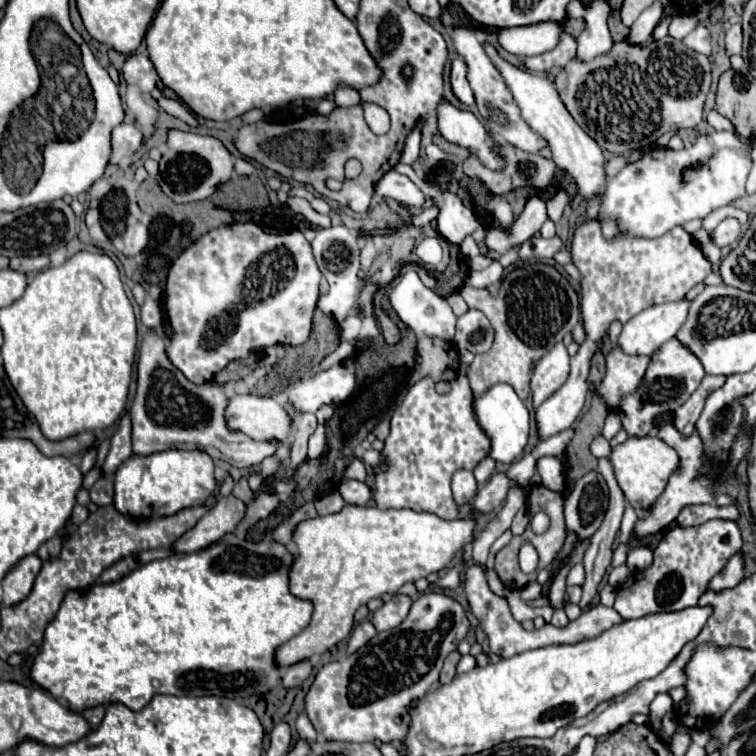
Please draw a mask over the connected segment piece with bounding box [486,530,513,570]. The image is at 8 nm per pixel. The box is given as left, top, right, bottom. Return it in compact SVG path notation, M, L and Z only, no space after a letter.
M507 530L502 536L500 536L492 545L490 548L490 554L488 556L488 560L486 562L486 567L494 570L494 558L496 553L502 549L505 545L508 545L510 543L510 540L512 539L513 535L511 533L511 530Z

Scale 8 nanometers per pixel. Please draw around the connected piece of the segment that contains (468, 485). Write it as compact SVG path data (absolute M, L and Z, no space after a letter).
M458 470L452 476L452 482L454 482L454 500L456 500L458 506L468 504L470 498L476 496L478 484L476 484L476 478L470 470Z

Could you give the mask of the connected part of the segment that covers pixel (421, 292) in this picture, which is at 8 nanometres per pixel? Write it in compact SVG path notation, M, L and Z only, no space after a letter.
M406 272L398 284L392 286L390 294L390 304L396 310L398 318L416 332L416 336L438 336L444 340L452 340L454 338L454 328L456 328L456 316L452 312L452 308L448 306L448 302L438 296L436 292L428 290L422 280L418 278L416 272Z

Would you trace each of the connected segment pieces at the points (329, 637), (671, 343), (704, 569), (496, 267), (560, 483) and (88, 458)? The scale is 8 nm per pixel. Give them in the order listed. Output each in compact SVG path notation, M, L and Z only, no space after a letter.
M344 506L342 512L338 514L330 514L330 516L316 516L312 520L304 520L298 524L296 532L294 532L294 542L298 546L298 556L294 560L294 566L290 570L290 592L298 598L306 598L306 600L312 600L314 602L314 614L312 614L312 620L310 624L306 626L304 632L300 632L298 636L294 636L290 642L282 644L276 652L276 662L278 666L288 666L288 664L294 664L294 662L300 662L300 660L306 660L314 654L322 654L326 650L330 650L334 644L338 644L342 638L346 638L354 626L354 612L358 610L358 606L362 604L368 604L368 600L372 598L380 598L382 594L394 594L400 590L400 586L404 586L406 582L416 582L418 578L426 578L428 574L432 572L442 572L450 562L452 558L456 556L456 552L460 548L464 548L468 542L474 542L474 532L476 532L476 518L468 516L468 518L458 518L458 520L444 520L440 516L436 516L434 512L416 512L416 510L410 510L410 508L404 508L404 510L380 510L376 506Z
M672 338L666 344L662 344L652 354L650 366L648 366L646 376L640 382L638 390L620 398L618 412L620 412L626 432L630 436L648 434L656 426L654 424L656 416L660 416L662 412L670 412L670 410L674 412L678 406L682 406L690 398L690 394L700 386L702 378L704 378L704 368L700 366L700 360L694 354L688 354L688 350L684 350L684 346L680 346L680 342L676 342Z
M708 520L698 526L674 526L670 528L654 550L654 562L630 576L616 590L614 610L622 618L640 618L660 610L682 610L684 606L696 606L700 594L708 588L708 582L726 566L730 556L742 548L740 528L732 520Z
M490 264L484 270L474 270L468 274L466 284L472 288L490 288L490 284L498 282L502 278L502 266L500 264Z
M540 458L538 474L542 478L542 486L546 486L554 492L562 492L566 488L566 478L564 478L566 470L556 458Z
M92 447L84 453L81 464L79 466L83 474L86 474L94 466L96 456L97 456L96 447Z

